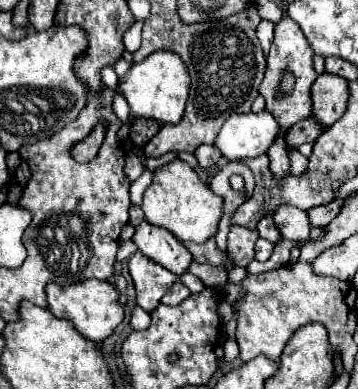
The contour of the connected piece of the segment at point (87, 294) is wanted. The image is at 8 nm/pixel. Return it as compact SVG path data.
M91 278L91 280L79 282L79 284L71 284L71 286L47 284L45 292L47 292L47 302L49 302L49 306L47 306L49 312L53 312L53 316L57 316L57 318L69 320L73 324L73 328L87 340L101 342L123 320L123 308L117 302L119 294L117 294L113 282L103 282L103 280Z

